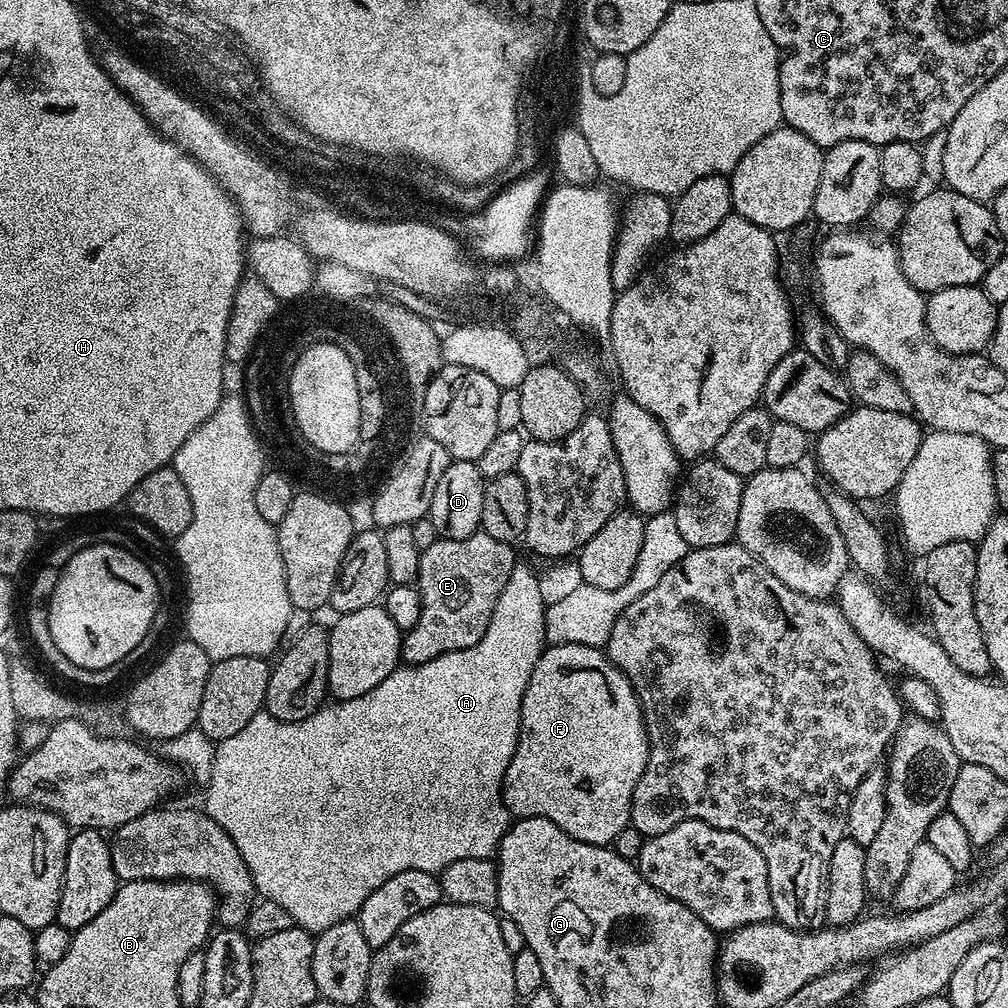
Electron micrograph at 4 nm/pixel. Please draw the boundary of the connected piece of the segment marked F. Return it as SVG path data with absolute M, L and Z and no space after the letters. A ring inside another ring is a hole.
M553 644L545 647L541 656L534 666L533 673L530 674L530 682L526 686L526 694L522 694L522 710L520 711L520 741L514 750L514 758L510 762L510 766L504 775L504 805L508 808L509 813L513 817L523 818L526 816L537 816L538 818L546 818L550 822L554 822L554 826L561 828L567 836L575 840L581 840L587 844L602 844L605 846L611 845L617 838L618 834L622 834L622 830L629 827L632 819L632 799L634 798L634 786L638 786L638 778L646 770L646 762L648 761L648 735L644 729L644 712L640 709L640 699L636 696L636 691L632 689L632 684L626 678L626 674L622 670L618 670L613 666L612 661L599 647L592 647L584 644Z

